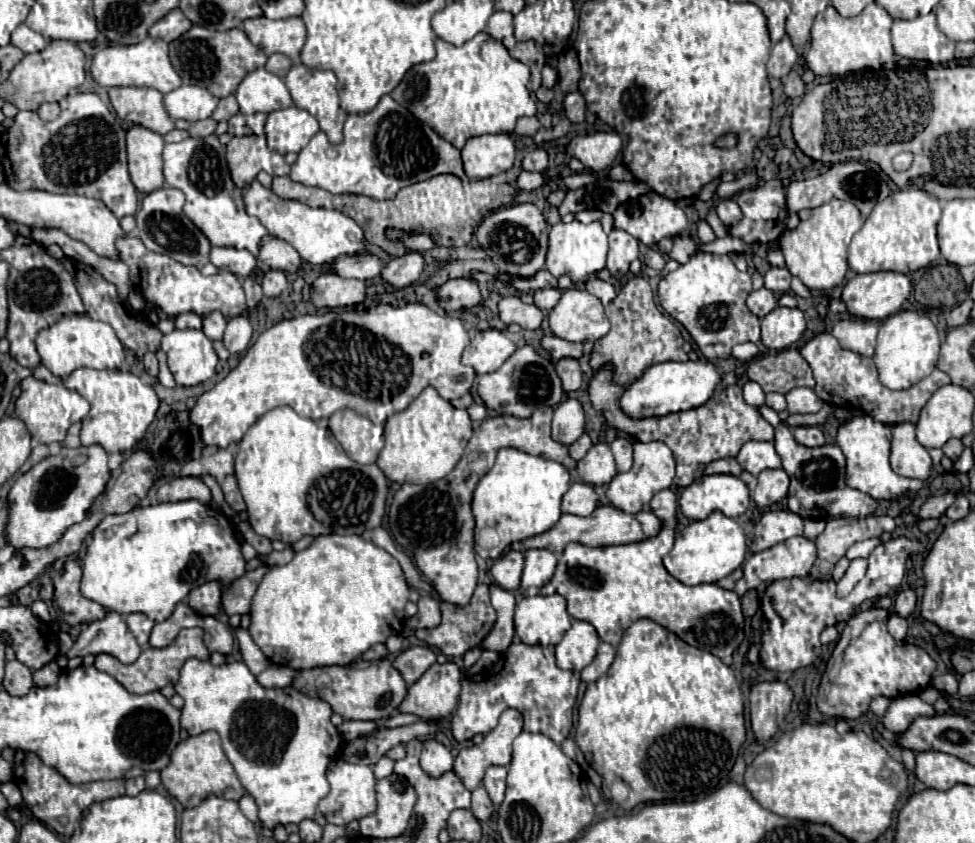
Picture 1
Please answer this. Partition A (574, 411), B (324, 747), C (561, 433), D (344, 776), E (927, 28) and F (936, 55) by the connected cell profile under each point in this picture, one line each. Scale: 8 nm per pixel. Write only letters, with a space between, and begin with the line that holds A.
A C
B
D
E F

